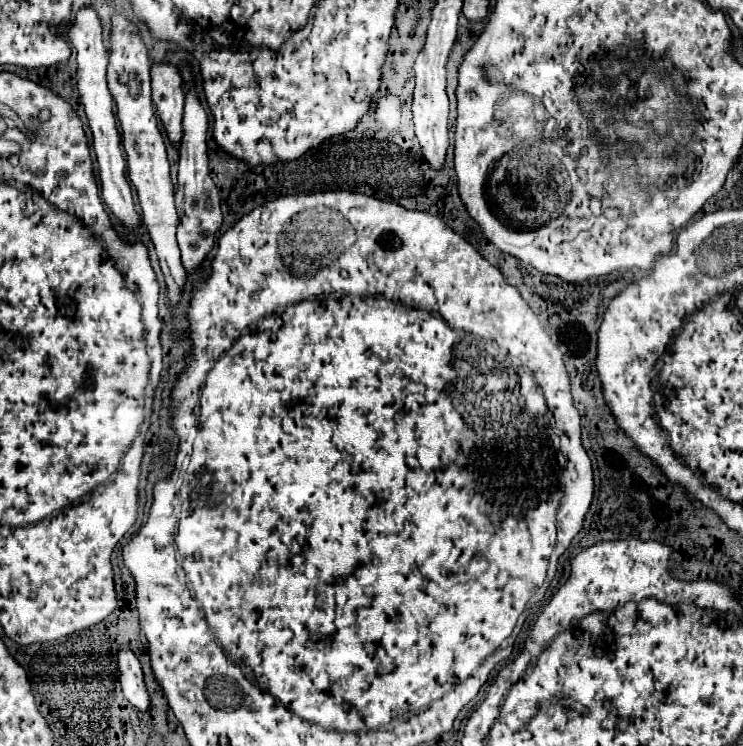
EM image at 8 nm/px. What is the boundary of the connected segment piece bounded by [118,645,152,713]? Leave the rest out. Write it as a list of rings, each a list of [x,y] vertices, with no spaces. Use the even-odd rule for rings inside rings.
[[[128,645],[120,647],[118,665],[120,665],[120,685],[122,685],[122,691],[124,691],[124,697],[138,711],[148,713],[152,705],[150,705],[150,695],[148,695],[146,683],[144,683],[142,665]]]

